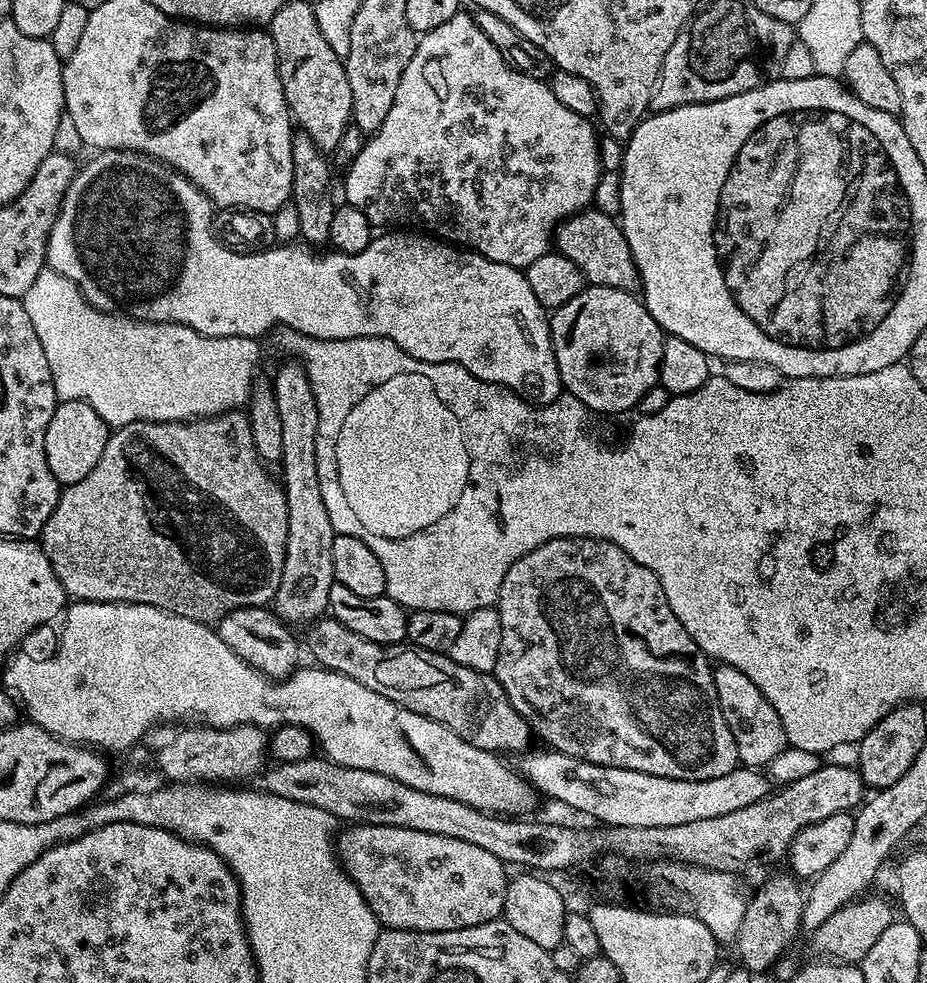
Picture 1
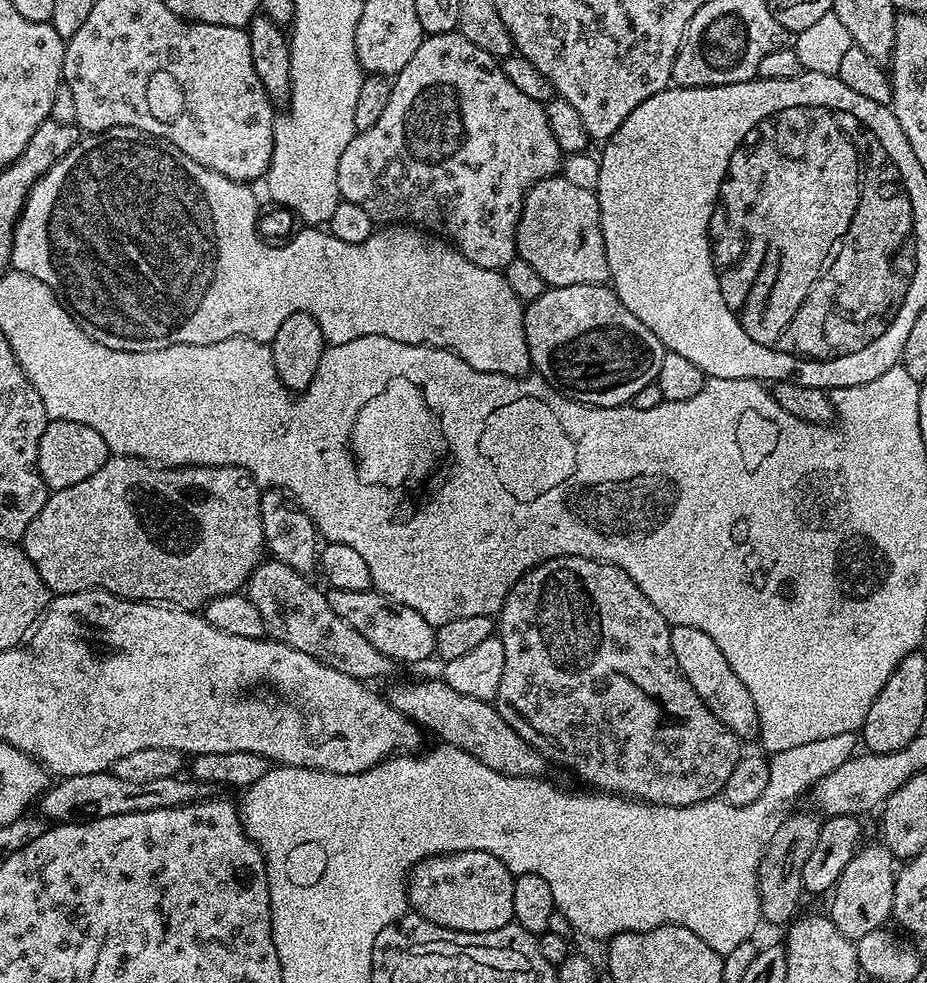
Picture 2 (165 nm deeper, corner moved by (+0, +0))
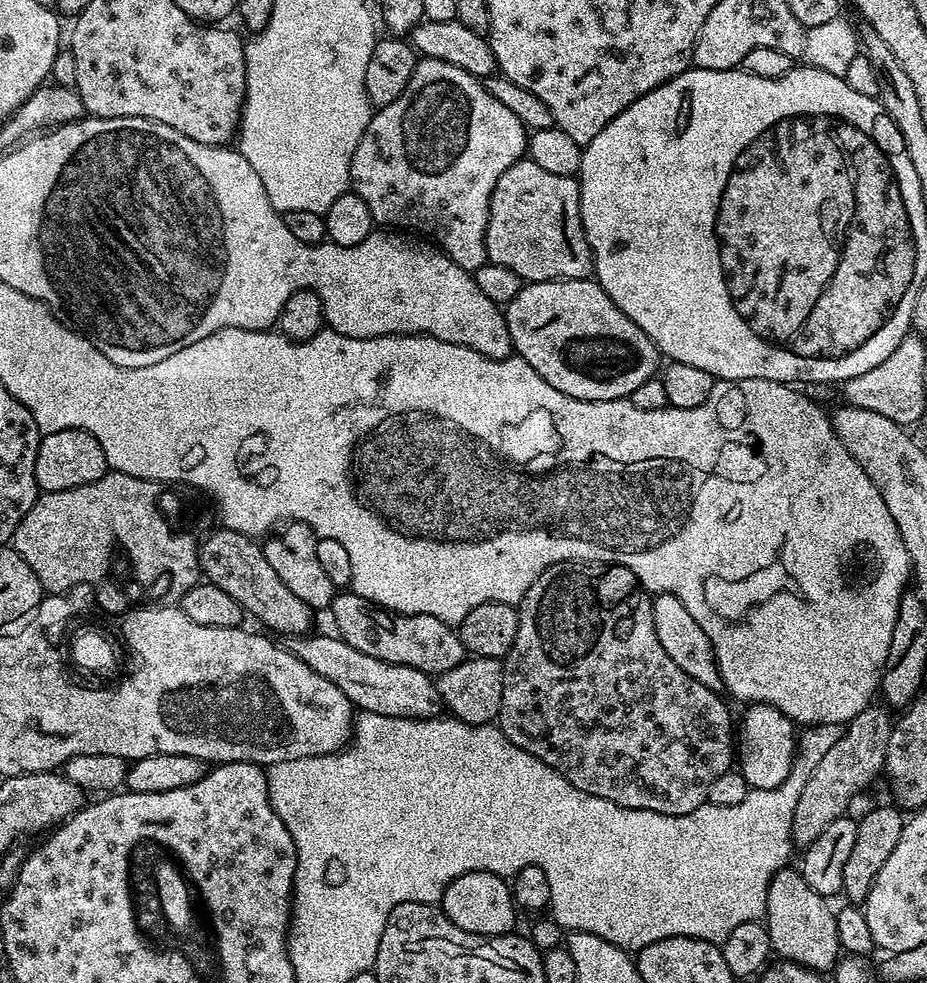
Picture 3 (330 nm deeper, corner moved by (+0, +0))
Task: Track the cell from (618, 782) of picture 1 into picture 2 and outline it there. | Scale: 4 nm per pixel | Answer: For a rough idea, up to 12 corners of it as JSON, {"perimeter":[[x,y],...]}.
{"perimeter":[[440,678],[386,699],[437,741],[498,774],[545,775],[544,755],[495,703]]}

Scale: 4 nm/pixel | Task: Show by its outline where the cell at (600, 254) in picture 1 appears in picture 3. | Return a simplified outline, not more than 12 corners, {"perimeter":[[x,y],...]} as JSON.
{"perimeter":[[519,160],[498,178],[488,263],[587,280],[580,181]]}

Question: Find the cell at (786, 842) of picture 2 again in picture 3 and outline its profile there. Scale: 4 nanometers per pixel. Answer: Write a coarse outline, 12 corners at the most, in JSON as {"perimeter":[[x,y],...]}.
{"perimeter":[[873,702],[814,766],[792,823],[807,846],[884,772],[894,720]]}

